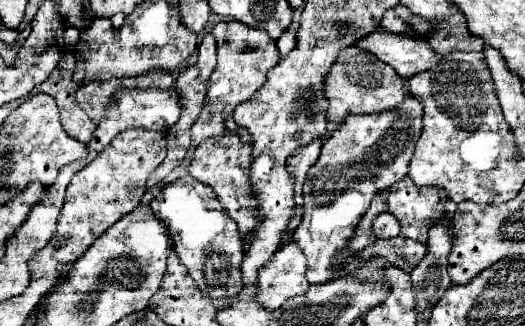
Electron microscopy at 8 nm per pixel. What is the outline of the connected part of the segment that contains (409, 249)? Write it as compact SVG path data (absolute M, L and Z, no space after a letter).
M403 236L375 240L375 246L367 246L367 250L361 250L361 258L381 256L381 258L387 258L387 262L391 262L393 266L401 266L407 272L411 272L425 254L427 254L425 244L411 242L409 238L403 238Z

